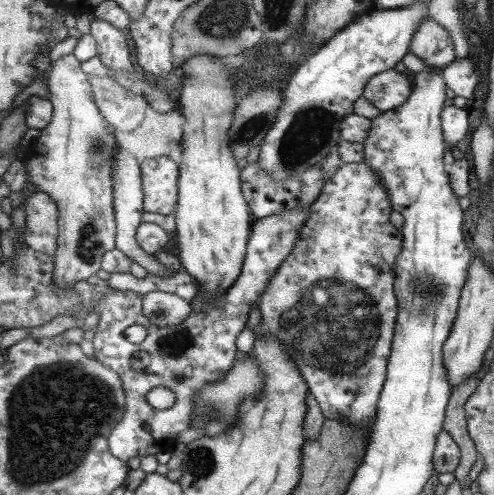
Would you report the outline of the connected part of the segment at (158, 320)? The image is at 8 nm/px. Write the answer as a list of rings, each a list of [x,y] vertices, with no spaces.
[[[152,291],[144,295],[144,314],[160,328],[176,326],[193,315],[192,302],[169,292]]]

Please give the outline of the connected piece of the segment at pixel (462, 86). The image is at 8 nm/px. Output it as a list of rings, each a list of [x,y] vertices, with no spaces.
[[[469,55],[462,59],[456,58],[442,70],[446,86],[454,92],[455,96],[462,96],[471,101],[474,90],[478,86],[476,58]]]

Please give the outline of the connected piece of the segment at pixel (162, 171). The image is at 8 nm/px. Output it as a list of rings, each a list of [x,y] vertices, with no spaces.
[[[167,156],[146,158],[140,164],[145,212],[170,215],[180,196],[180,165]]]

